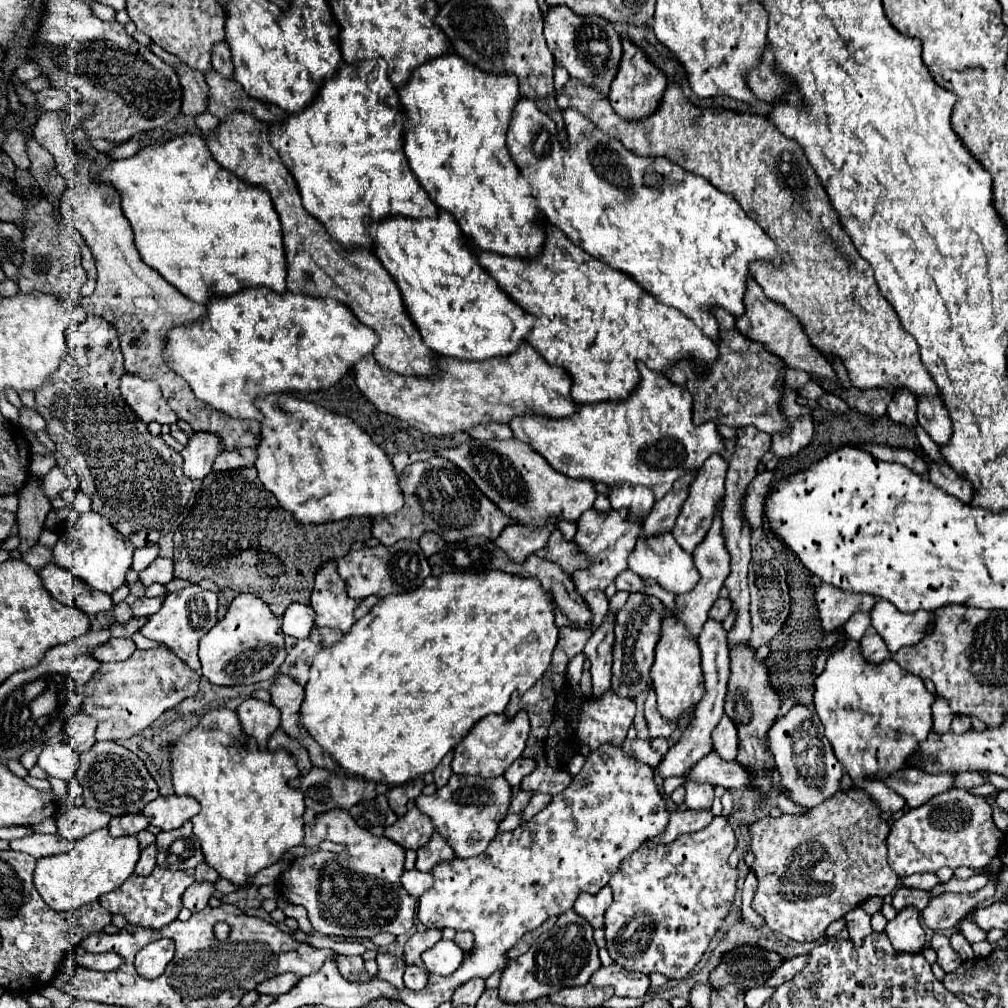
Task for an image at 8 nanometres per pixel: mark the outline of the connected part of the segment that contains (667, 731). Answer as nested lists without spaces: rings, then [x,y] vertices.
[[[650,687],[650,695],[648,695],[644,707],[646,707],[644,713],[646,713],[648,729],[650,729],[650,739],[654,739],[654,737],[670,737],[672,731],[676,729],[676,723],[668,723],[668,719],[664,719],[658,713],[658,709],[656,709],[656,695],[652,693],[652,687]]]

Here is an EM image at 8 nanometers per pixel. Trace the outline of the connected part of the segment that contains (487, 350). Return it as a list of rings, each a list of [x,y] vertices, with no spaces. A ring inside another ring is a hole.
[[[440,209],[436,219],[382,219],[370,225],[370,237],[372,253],[396,279],[408,317],[432,351],[480,361],[510,355],[526,343],[524,337],[536,319],[522,311],[476,263],[476,255],[466,247],[464,235],[448,211]]]

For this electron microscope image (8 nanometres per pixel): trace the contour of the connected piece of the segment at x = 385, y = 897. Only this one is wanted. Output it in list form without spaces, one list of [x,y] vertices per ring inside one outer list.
[[[346,809],[326,811],[324,815],[316,815],[314,823],[304,825],[304,843],[306,847],[318,847],[322,841],[332,841],[344,845],[346,851],[330,853],[330,851],[314,851],[306,857],[294,859],[288,869],[278,879],[278,893],[292,905],[302,905],[308,911],[308,919],[316,933],[320,935],[336,935],[336,937],[358,937],[372,939],[378,933],[394,933],[402,935],[414,925],[414,909],[418,899],[408,895],[400,883],[400,875],[404,873],[404,849],[392,843],[388,837],[372,835],[356,825],[352,815]]]

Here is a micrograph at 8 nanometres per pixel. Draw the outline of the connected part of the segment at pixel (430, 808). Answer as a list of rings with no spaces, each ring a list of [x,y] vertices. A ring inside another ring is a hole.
[[[452,775],[450,781],[438,789],[434,795],[420,795],[416,807],[432,819],[436,831],[448,841],[458,857],[480,855],[498,833],[500,821],[508,813],[508,803],[512,799],[512,787],[504,775],[484,779],[474,775]]]

